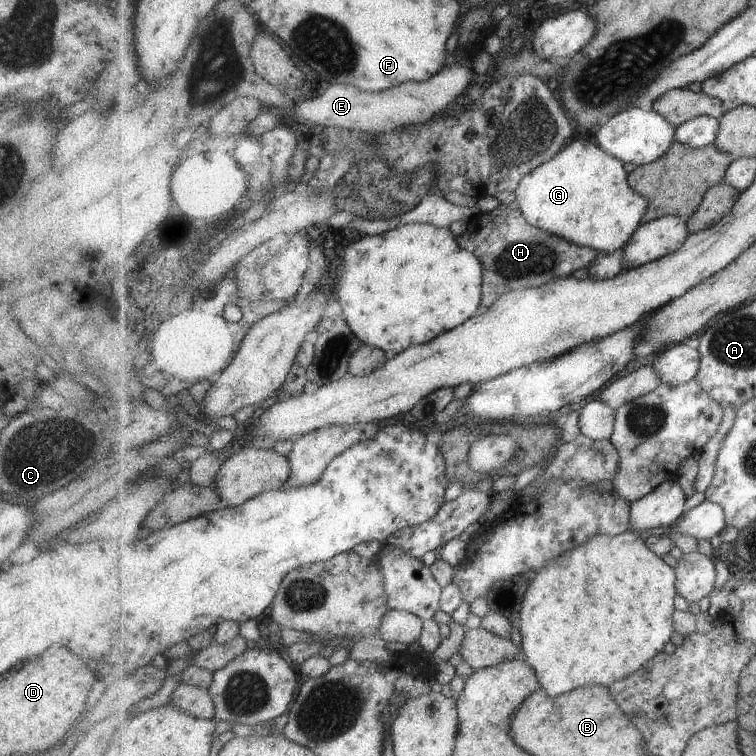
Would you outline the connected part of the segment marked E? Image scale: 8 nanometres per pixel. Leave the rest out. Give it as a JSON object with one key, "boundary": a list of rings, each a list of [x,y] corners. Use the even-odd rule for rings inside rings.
{"boundary":[[[456,62],[454,65],[445,65],[442,71],[431,76],[429,80],[407,81],[399,86],[382,91],[369,92],[355,88],[355,86],[347,86],[347,84],[331,83],[321,95],[296,103],[291,119],[305,126],[305,129],[322,126],[323,129],[325,127],[337,127],[363,132],[391,132],[399,127],[407,127],[408,124],[425,123],[427,120],[431,120],[433,116],[443,112],[446,106],[449,106],[470,87],[475,75],[471,67],[465,67],[463,64]]]}

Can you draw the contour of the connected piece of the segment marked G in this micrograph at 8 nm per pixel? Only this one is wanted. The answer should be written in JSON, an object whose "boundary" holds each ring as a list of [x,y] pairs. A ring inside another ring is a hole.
{"boundary":[[[571,140],[551,160],[544,162],[520,182],[515,191],[520,209],[529,224],[566,238],[575,244],[591,247],[604,253],[625,248],[635,231],[643,223],[649,204],[648,198],[638,193],[628,181],[625,164],[609,154],[601,145],[587,140]]]}

